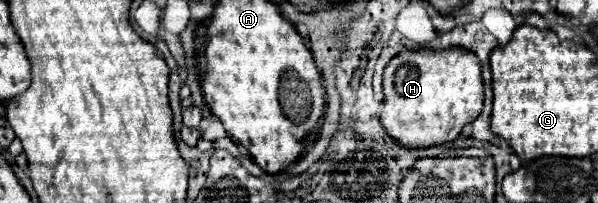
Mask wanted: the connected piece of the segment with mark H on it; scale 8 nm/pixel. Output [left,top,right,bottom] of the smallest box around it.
[380,49,484,147]

